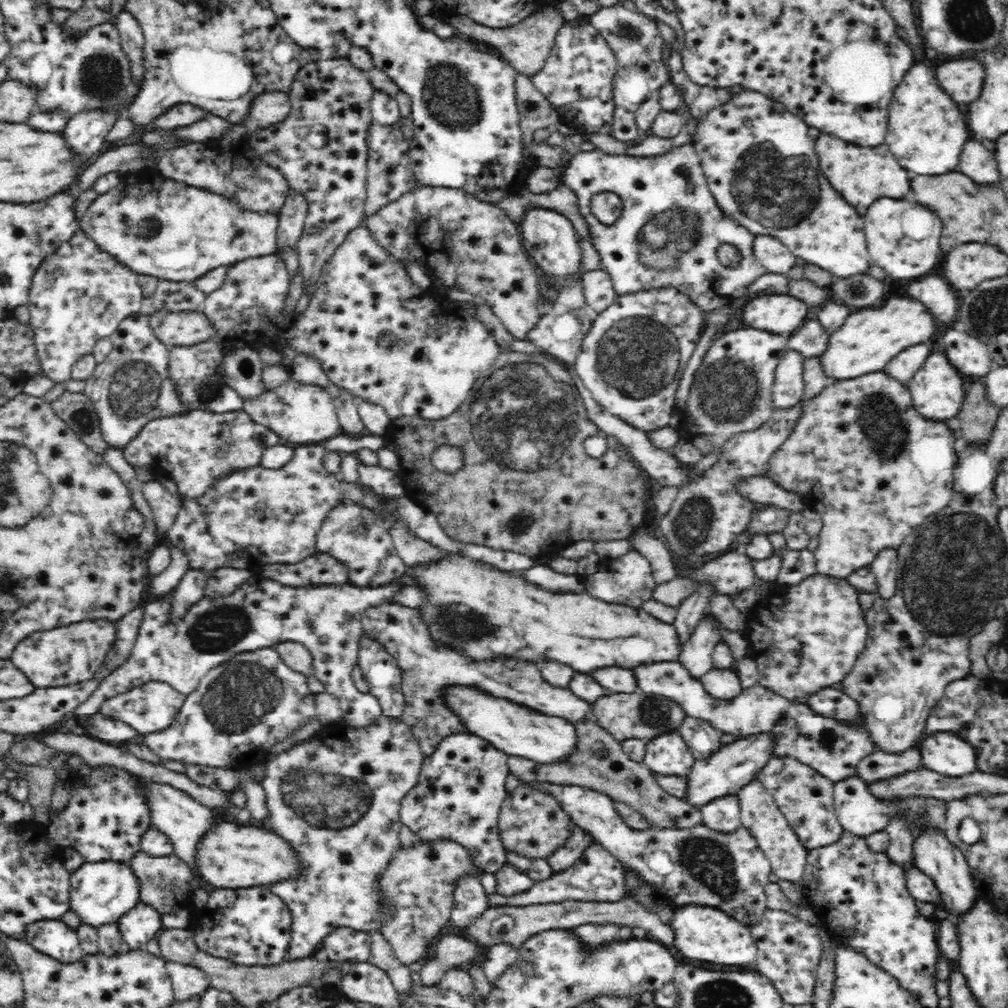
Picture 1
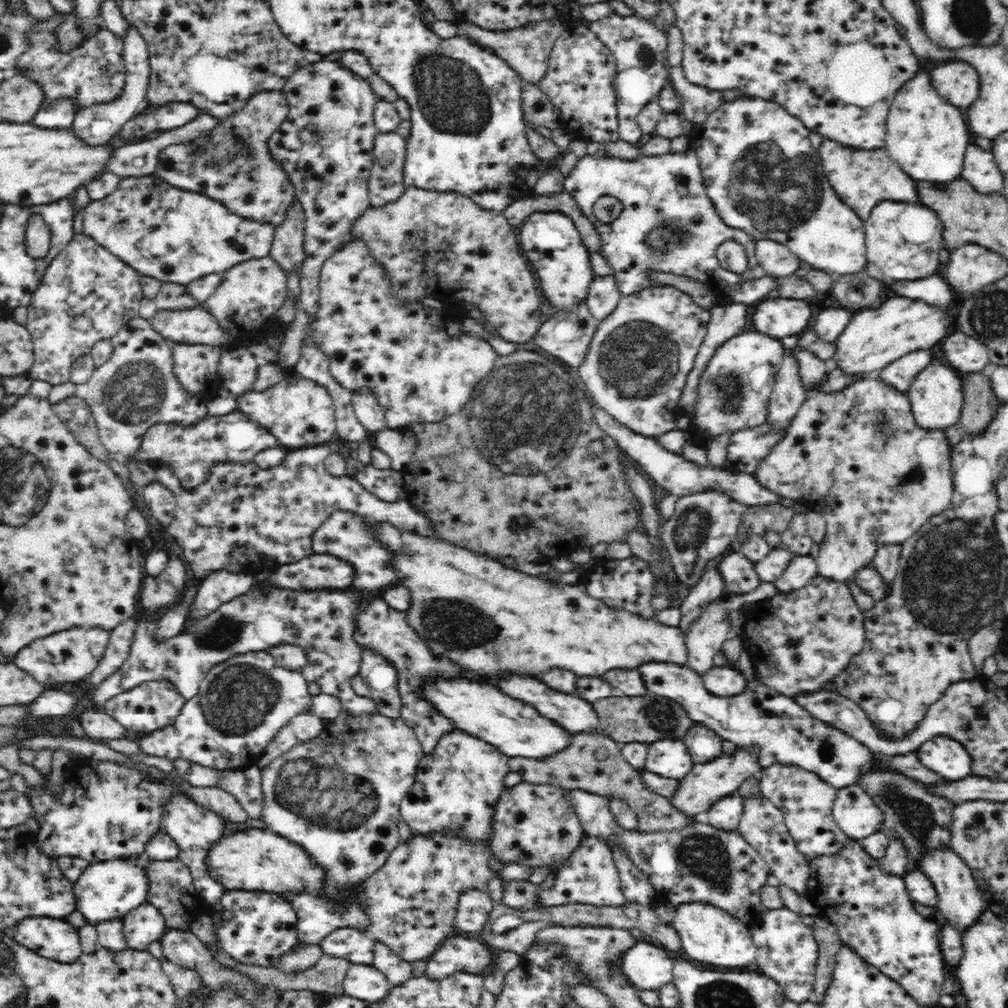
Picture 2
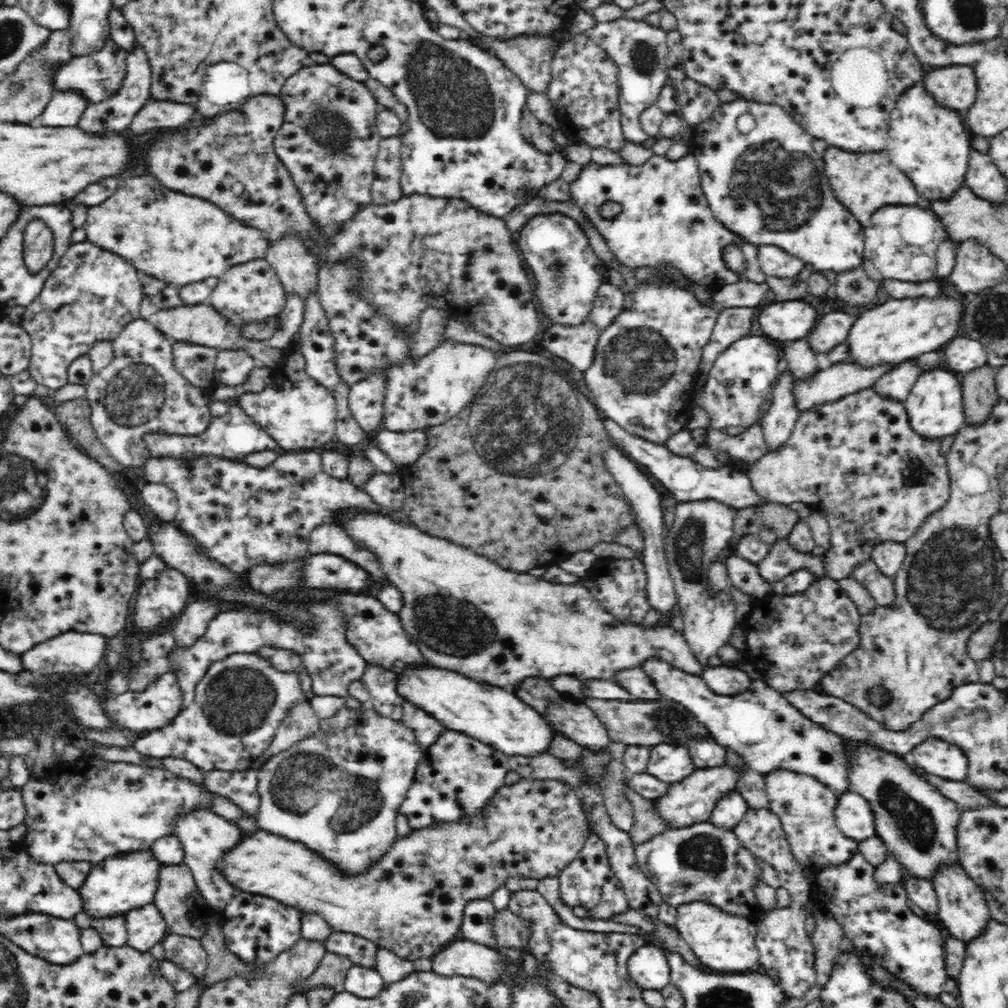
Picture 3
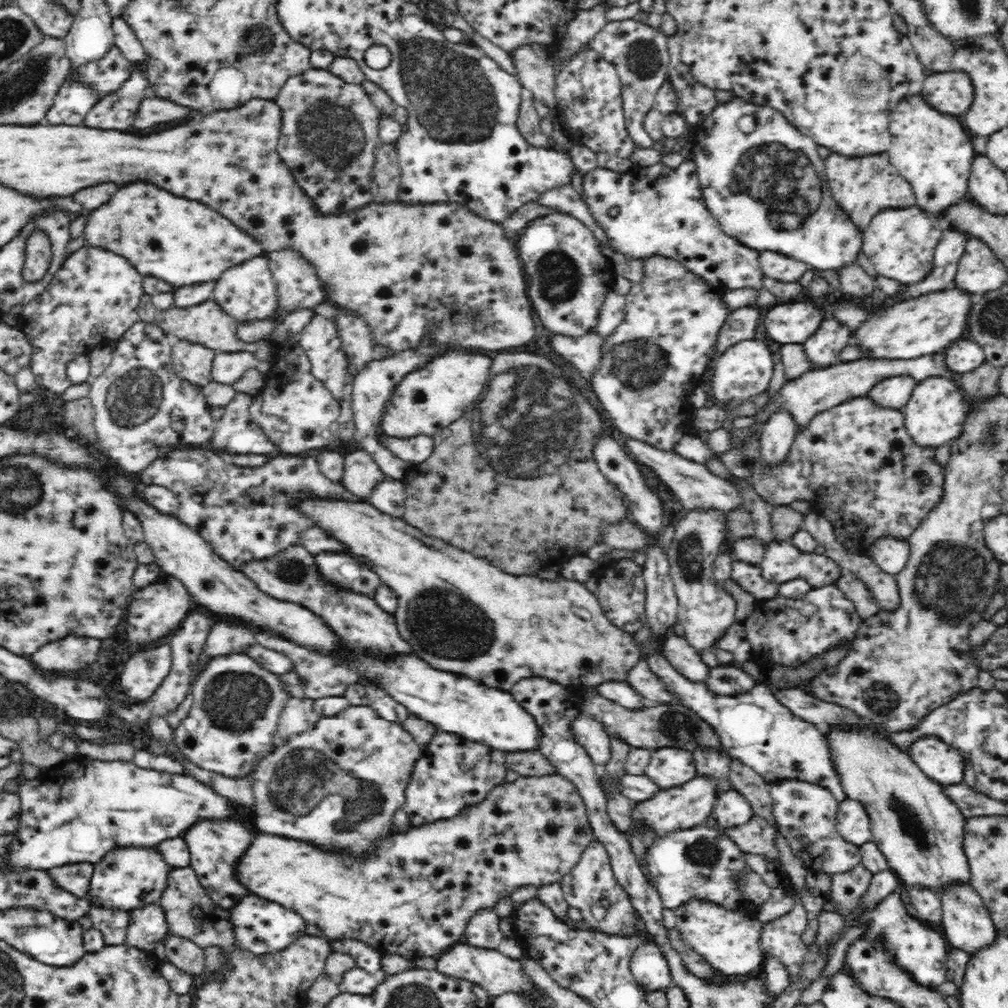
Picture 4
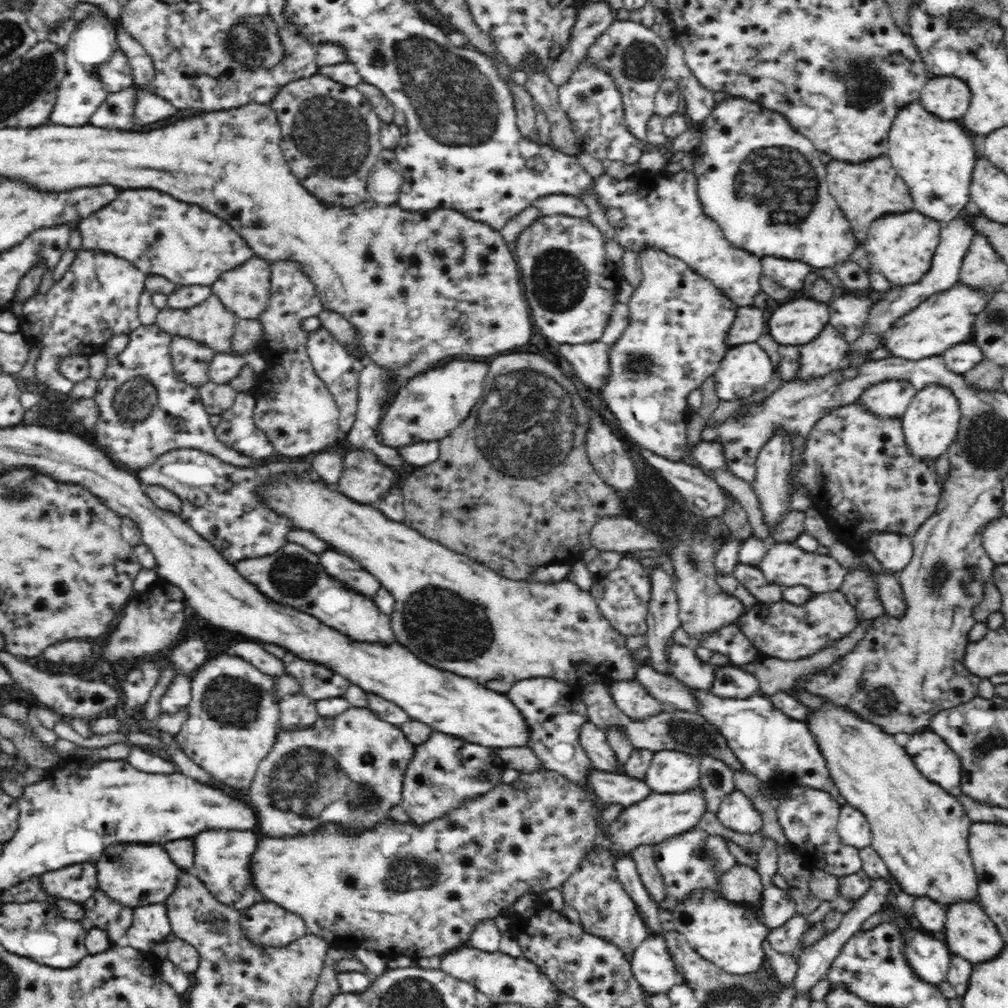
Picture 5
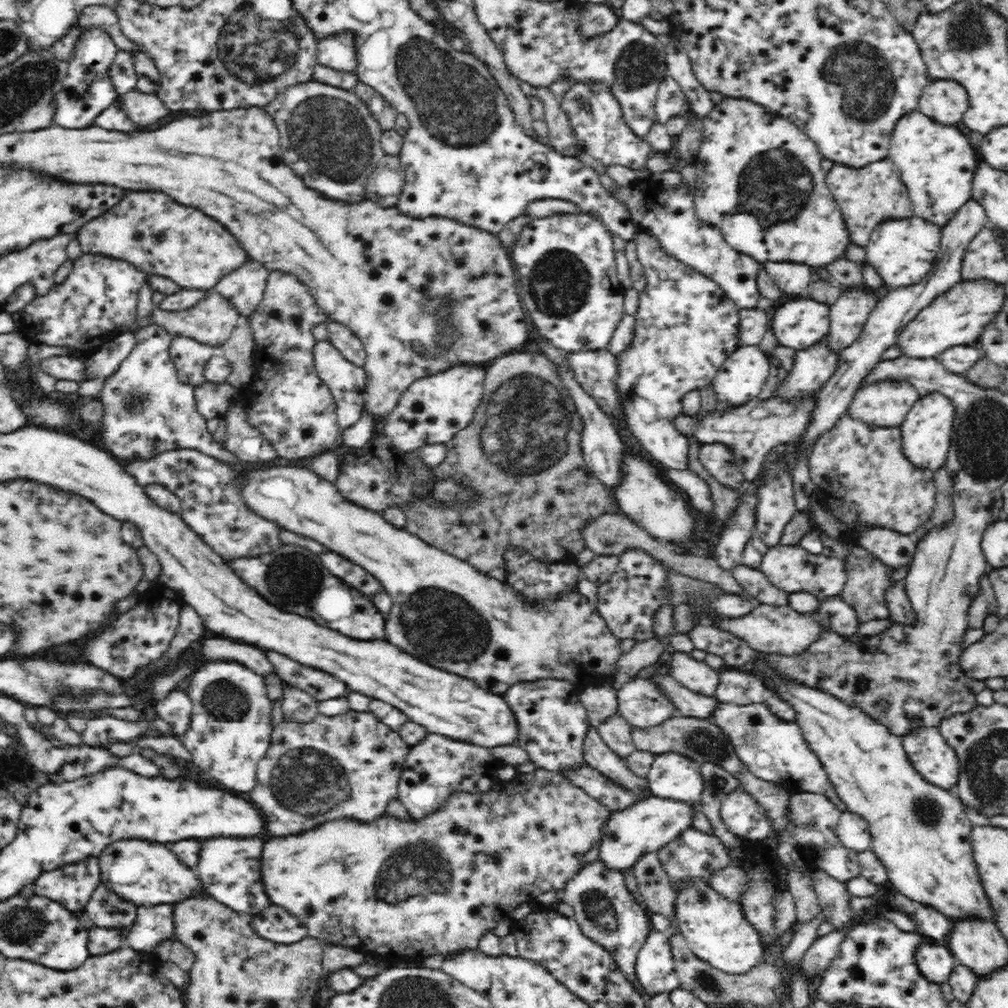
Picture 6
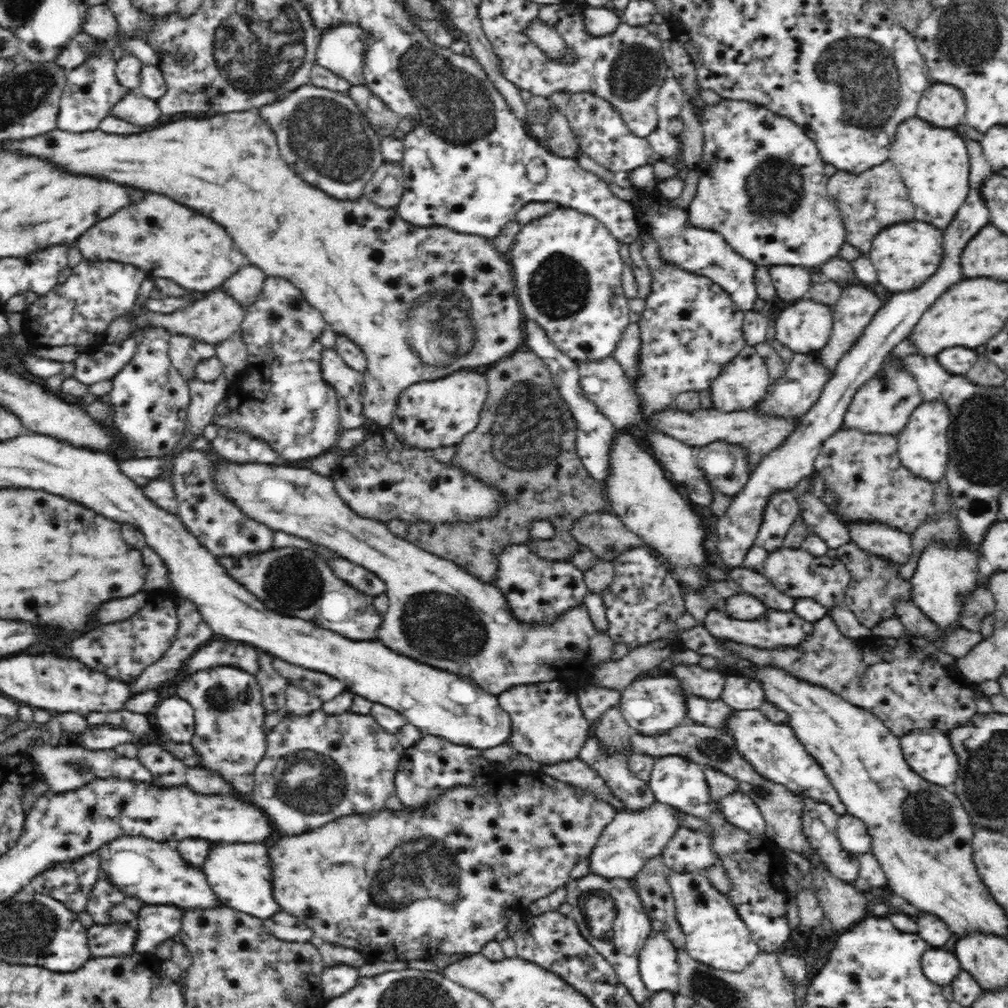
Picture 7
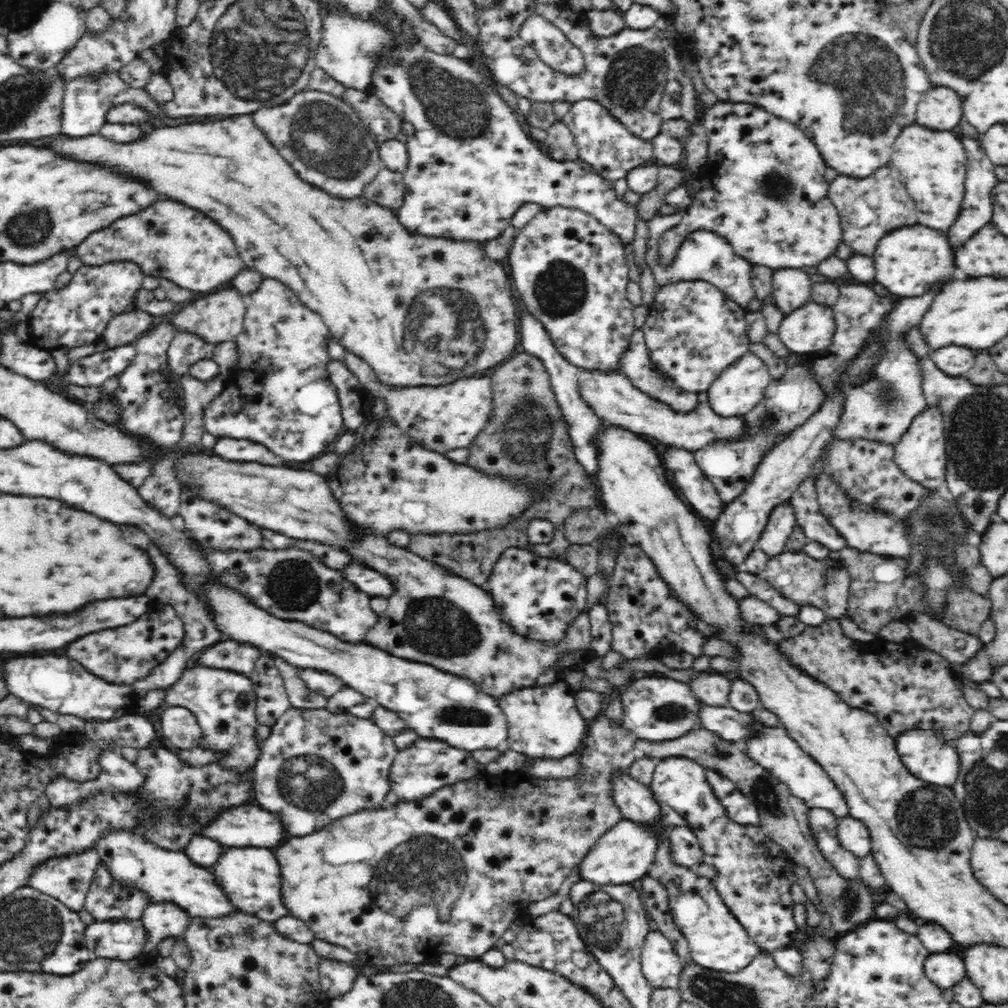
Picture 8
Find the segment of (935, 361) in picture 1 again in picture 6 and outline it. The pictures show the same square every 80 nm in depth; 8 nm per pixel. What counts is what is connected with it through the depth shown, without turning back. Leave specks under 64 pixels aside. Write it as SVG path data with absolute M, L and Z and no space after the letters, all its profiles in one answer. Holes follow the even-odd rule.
M932 391L921 395L919 399L906 412L901 422L902 449L915 465L929 469L937 469L945 464L947 452L949 451L954 422L956 422L956 407L949 396L942 391Z

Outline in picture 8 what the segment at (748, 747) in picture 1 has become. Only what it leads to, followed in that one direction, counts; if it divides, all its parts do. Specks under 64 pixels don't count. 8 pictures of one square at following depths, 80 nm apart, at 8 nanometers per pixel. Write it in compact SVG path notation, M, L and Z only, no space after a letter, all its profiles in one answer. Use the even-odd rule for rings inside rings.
M662 814L650 823L622 817L596 841L586 858L577 867L580 878L598 884L631 883L642 878L649 872L658 848L661 846L662 840L666 838L666 832L670 827L666 824Z

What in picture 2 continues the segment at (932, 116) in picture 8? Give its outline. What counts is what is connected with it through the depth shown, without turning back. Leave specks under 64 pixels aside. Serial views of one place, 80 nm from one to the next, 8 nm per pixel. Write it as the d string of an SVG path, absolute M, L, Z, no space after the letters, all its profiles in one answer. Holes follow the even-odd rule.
M954 60L929 70L934 86L954 106L970 106L980 92L980 74L968 62Z

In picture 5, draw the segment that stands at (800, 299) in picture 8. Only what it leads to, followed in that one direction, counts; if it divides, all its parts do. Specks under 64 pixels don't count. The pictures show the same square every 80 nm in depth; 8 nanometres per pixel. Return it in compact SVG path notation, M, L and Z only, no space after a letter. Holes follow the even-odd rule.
M772 255L761 256L761 267L768 278L796 291L802 289L802 282L812 270L809 264L802 264L802 261Z

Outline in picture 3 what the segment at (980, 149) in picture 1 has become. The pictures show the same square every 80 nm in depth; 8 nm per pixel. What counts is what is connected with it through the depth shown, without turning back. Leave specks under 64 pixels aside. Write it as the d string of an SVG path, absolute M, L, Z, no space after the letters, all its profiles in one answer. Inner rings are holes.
M970 150L968 170L964 183L980 197L996 203L1007 202L1007 182L994 164L990 153L983 154L978 150Z

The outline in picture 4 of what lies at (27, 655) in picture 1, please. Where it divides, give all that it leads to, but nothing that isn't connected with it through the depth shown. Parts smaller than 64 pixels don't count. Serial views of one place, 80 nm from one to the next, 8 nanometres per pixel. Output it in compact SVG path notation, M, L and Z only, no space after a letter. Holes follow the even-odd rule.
M71 634L43 644L38 651L26 658L36 669L74 672L92 666L99 660L100 650L102 639Z

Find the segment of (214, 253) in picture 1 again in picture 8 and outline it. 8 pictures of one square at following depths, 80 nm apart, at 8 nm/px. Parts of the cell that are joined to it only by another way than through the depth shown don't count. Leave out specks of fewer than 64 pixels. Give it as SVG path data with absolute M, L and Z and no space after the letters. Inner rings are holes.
M156 200L150 208L141 208L114 220L112 224L91 232L74 247L85 265L101 265L118 261L136 263L145 275L168 278L182 288L196 292L220 290L242 268L230 234L202 212L186 208L180 202Z

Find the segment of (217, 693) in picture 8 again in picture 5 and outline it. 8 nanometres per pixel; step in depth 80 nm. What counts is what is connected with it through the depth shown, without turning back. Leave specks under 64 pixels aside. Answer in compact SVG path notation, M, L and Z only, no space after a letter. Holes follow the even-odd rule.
M232 654L211 655L194 673L187 719L174 735L190 760L232 788L248 789L259 762L272 750L279 734L280 698L274 692L276 678L263 673L245 658Z

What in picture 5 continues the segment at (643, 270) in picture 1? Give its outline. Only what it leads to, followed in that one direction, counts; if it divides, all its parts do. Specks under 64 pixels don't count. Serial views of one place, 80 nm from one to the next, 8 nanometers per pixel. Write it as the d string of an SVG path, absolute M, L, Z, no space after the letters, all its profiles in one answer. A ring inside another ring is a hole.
M665 169L636 172L626 180L612 178L610 174L600 174L592 180L590 192L596 196L600 208L606 212L610 208L620 208L624 218L614 227L616 242L628 253L630 250L639 254L642 250L655 248L670 256L683 260L694 272L707 278L710 282L728 296L738 307L753 306L753 298L760 293L760 280L763 272L761 258L750 251L740 248L730 242L720 228L720 225L709 217L702 209L702 201L698 195L698 181L694 172L680 169L680 172L669 173Z

